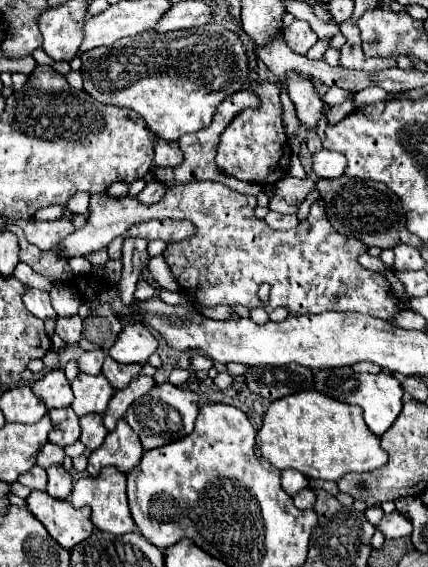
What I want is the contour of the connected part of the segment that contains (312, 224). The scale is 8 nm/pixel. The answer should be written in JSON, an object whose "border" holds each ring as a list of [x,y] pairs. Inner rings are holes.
{"border":[[[193,180],[171,186],[153,206],[147,206],[133,196],[111,198],[107,192],[93,194],[87,224],[59,242],[55,250],[61,258],[87,256],[107,248],[113,238],[123,236],[131,222],[151,218],[191,220],[195,224],[195,234],[177,242],[175,252],[163,252],[163,258],[181,290],[197,306],[213,308],[219,304],[241,304],[249,310],[263,306],[267,312],[287,306],[295,316],[321,314],[325,310],[361,312],[393,322],[393,316],[399,314],[399,300],[393,296],[387,278],[379,272],[395,272],[395,268],[385,266],[381,258],[365,254],[369,248],[361,240],[339,234],[327,220],[325,202],[321,198],[311,206],[311,214],[297,228],[287,232],[271,230],[265,220],[255,218],[255,208],[255,196],[239,194],[209,180]],[[261,284],[271,286],[267,304],[263,304],[257,296]]]}

